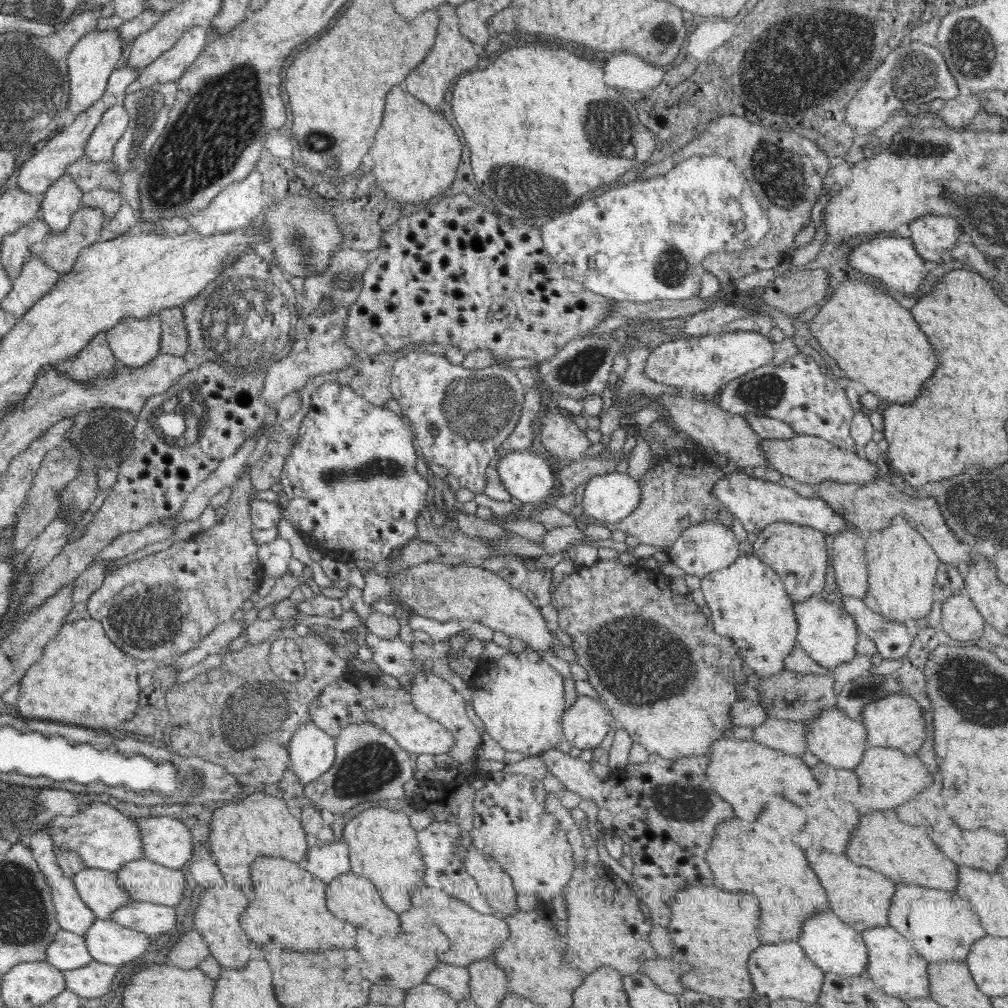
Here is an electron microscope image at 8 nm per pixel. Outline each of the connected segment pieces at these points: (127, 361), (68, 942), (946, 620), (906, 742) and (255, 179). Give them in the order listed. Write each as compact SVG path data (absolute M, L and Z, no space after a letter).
M151 315L144 318L122 318L114 328L105 332L106 340L117 358L119 366L140 368L159 355L161 334L161 318Z
M61 929L54 941L48 944L46 962L62 972L87 966L93 962L93 958L84 940L81 935Z
M963 593L948 598L942 604L939 629L956 640L968 642L982 639L985 621L974 601Z
M890 694L886 698L874 700L864 708L862 713L862 725L866 727L867 744L870 747L888 747L901 750L906 754L914 755L924 744L926 738L926 719L923 708L916 699L908 694Z
M252 172L244 180L226 186L206 208L202 208L198 214L191 213L187 220L190 228L202 236L244 230L247 226L253 225L254 218L264 208L264 198L266 196L262 196L262 176L258 172Z

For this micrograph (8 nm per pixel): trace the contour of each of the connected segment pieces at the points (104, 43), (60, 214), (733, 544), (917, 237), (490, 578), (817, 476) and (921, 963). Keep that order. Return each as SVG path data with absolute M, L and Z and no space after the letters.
M108 28L108 30L93 29L80 38L67 58L68 85L70 85L69 110L79 115L84 110L88 110L99 98L102 98L109 77L116 68L116 62L122 58L122 52L124 51L126 50L124 50L117 28Z
M64 173L42 195L38 218L48 224L50 234L61 233L68 228L71 216L80 209L83 190L74 177Z
M698 522L696 526L688 526L682 530L669 551L671 562L685 574L703 577L731 566L738 559L740 544L732 533L731 526L721 522Z
M926 214L908 226L914 249L930 265L942 262L942 254L951 249L956 238L963 234L958 219L951 216Z
M440 557L436 562L428 561L425 564L418 564L418 566L402 570L393 578L393 586L401 602L406 603L418 616L428 616L433 621L440 622L446 622L450 618L481 622L494 631L499 630L509 637L523 640L530 650L552 652L554 646L559 643L548 628L540 609L526 595L522 594L521 589L514 588L497 573L484 570L478 564L460 562L448 564L445 558Z
M797 435L791 440L761 440L761 450L769 460L771 469L811 486L820 485L822 480L833 480L848 485L866 485L870 480L880 476L880 465L873 466L863 455L857 455L854 450L843 449L819 437Z
M892 926L869 928L860 933L868 950L867 974L887 995L900 1000L926 998L930 995L927 960Z

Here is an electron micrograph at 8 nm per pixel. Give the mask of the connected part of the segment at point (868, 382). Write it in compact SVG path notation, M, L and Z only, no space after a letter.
M846 280L836 289L831 289L830 299L820 308L820 314L809 324L811 335L816 336L820 346L827 352L843 370L852 384L873 392L878 398L886 398L898 404L912 404L922 390L922 384L932 376L938 366L936 354L928 336L920 330L910 310L900 306L894 298L886 296L888 292L876 284L868 284L864 280L852 282Z

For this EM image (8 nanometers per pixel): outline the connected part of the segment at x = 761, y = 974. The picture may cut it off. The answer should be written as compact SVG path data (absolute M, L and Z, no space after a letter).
M798 942L761 945L748 958L748 971L758 996L766 996L770 1001L781 999L818 1003L822 992L825 973L818 969Z

